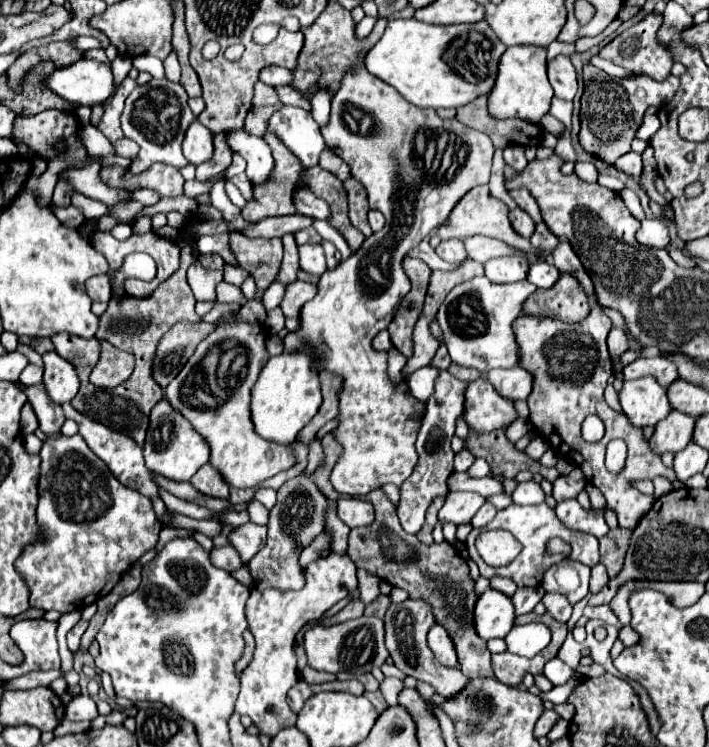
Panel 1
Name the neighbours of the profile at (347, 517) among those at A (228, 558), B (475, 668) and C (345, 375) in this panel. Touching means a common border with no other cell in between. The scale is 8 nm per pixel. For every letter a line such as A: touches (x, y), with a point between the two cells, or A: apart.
A: apart
B: touches (373, 514)
C: touches (351, 496)

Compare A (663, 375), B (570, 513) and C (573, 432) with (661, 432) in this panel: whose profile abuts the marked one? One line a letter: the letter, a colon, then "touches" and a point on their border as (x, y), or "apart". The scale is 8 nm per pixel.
A: apart
B: apart
C: touches (651, 450)

